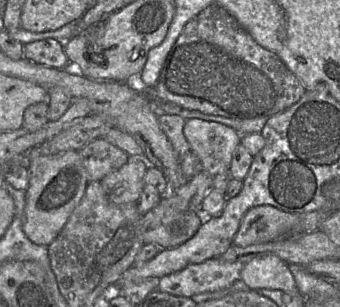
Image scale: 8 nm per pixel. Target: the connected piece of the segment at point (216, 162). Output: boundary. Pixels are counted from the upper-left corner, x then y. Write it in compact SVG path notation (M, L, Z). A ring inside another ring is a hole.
M192 118L185 122L184 136L191 151L200 159L203 170L213 177L229 171L241 135L232 127Z

